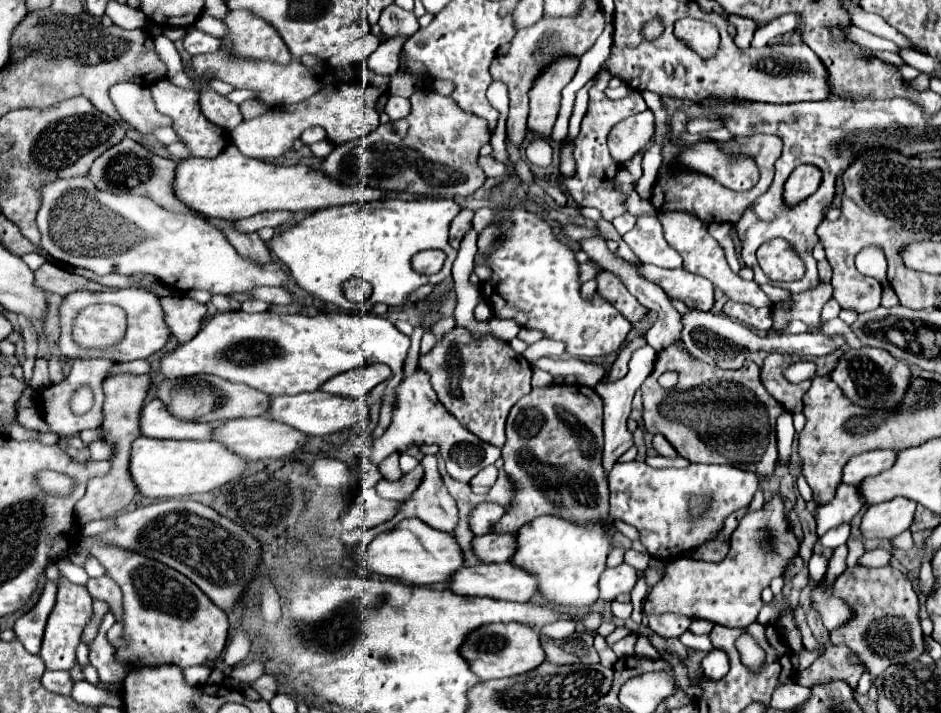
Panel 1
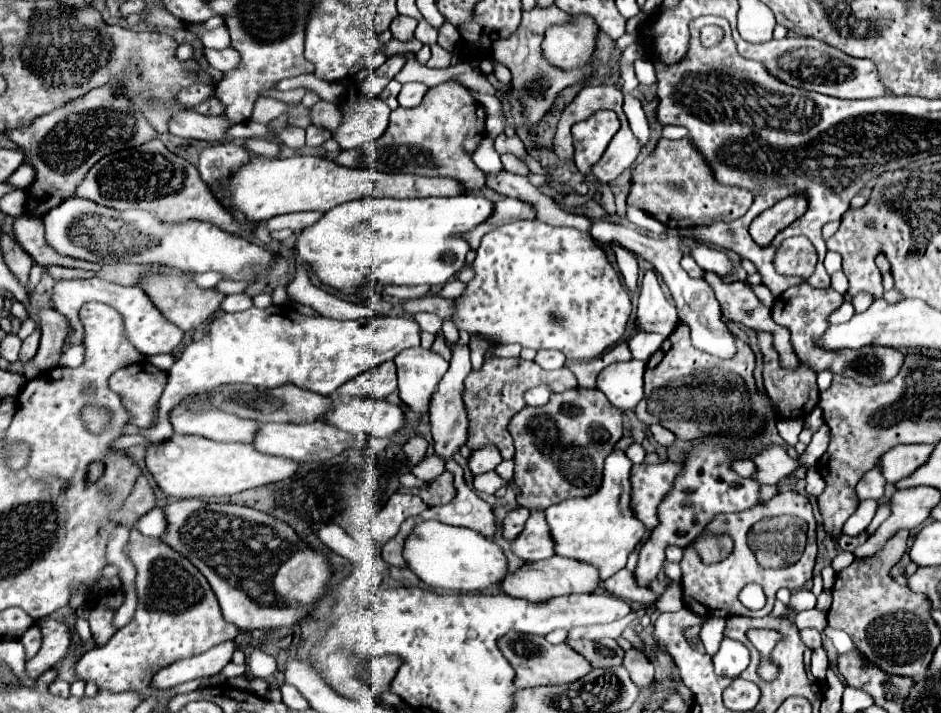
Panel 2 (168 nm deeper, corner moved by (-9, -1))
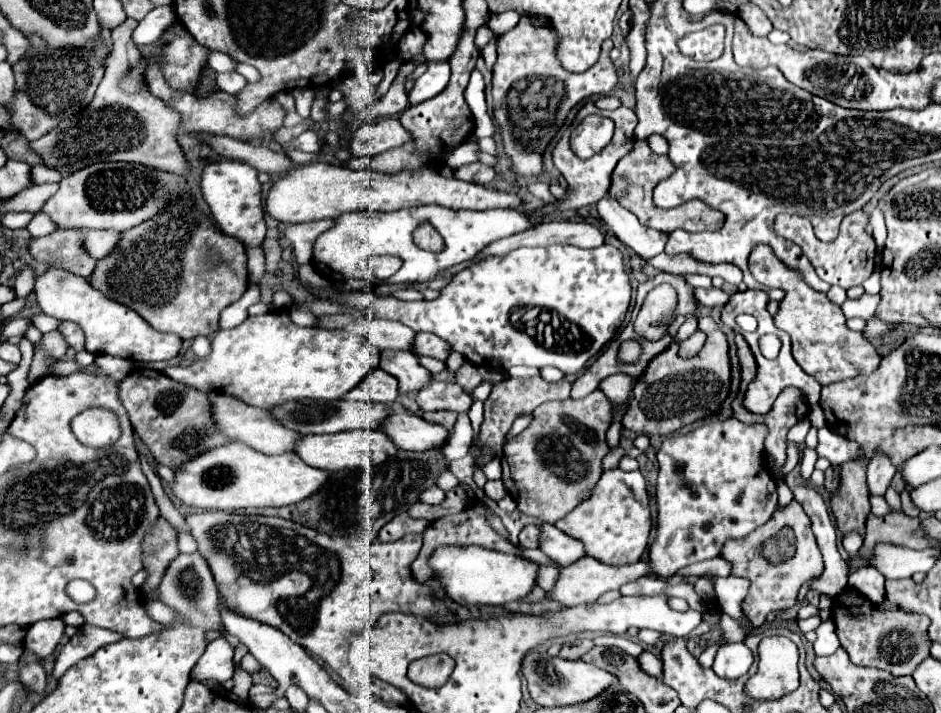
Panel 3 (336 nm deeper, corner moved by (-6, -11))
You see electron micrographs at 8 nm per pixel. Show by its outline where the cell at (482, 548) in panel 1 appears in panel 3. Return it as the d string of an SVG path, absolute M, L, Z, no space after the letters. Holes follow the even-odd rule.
M539 523L541 535L539 535L539 549L557 565L565 567L567 563L573 563L575 559L583 557L583 545L577 539L571 539L563 535L555 525Z

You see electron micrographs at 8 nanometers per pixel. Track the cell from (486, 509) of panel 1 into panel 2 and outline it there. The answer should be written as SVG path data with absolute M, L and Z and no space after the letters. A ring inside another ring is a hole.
M514 509L512 513L508 513L508 517L504 519L504 537L508 541L514 541L514 537L518 537L518 533L522 533L524 523L528 521L530 511L528 509Z

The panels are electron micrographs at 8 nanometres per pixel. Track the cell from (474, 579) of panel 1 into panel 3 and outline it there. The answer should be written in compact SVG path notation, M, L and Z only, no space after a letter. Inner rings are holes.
M581 557L577 559L575 563L563 567L559 571L559 577L557 577L557 583L555 587L547 593L547 599L549 601L555 601L563 607L573 607L573 605L581 605L581 603L595 603L605 591L611 591L611 589L619 589L621 585L629 583L629 581L635 581L643 575L649 575L649 567L647 567L647 561L639 561L639 563L633 563L633 565L623 565L623 567L605 567L603 563L599 563L597 559L591 559L591 557Z

